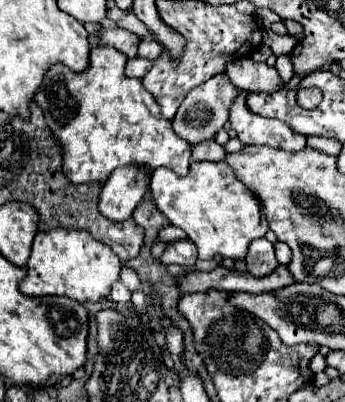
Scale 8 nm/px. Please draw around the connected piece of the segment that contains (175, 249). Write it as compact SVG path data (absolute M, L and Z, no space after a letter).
M174 240L168 244L166 252L162 254L162 264L182 264L194 268L198 260L198 252L190 240Z

